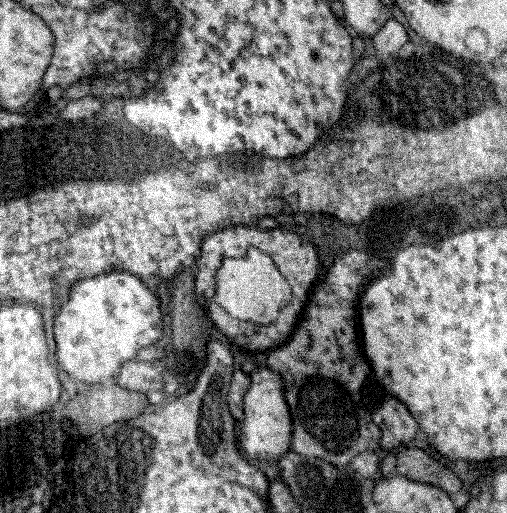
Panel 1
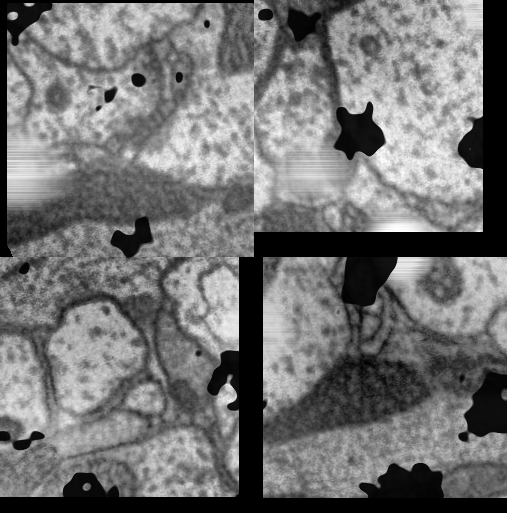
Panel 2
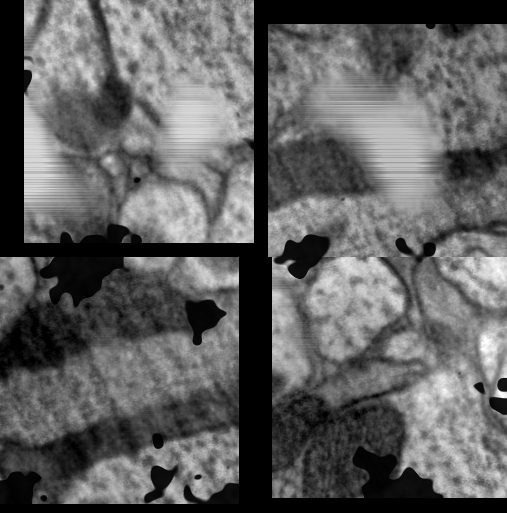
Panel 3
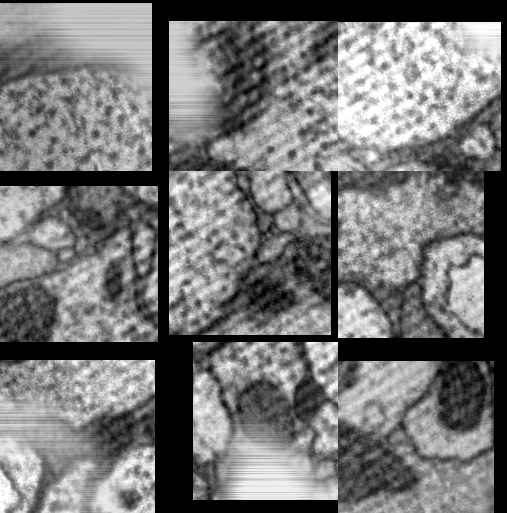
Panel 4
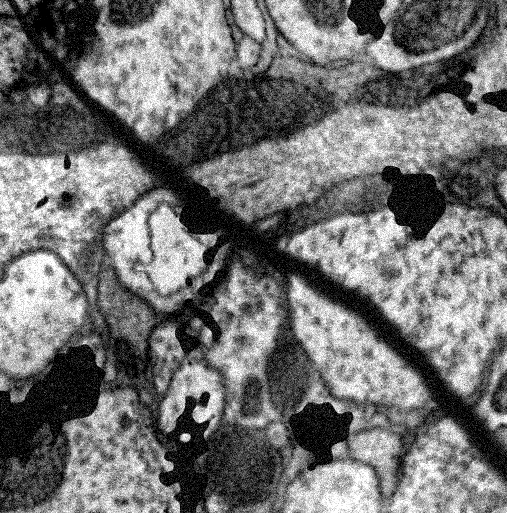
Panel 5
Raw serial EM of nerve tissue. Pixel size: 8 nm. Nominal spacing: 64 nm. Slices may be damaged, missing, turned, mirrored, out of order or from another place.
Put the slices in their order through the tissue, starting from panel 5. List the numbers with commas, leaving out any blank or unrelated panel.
5, 2, 3, 4, 1

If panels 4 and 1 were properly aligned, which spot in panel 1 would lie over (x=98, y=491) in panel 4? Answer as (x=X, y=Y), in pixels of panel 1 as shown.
(x=368, y=289)

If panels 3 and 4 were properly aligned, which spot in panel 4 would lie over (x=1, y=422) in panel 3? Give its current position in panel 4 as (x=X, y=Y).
(x=37, y=402)

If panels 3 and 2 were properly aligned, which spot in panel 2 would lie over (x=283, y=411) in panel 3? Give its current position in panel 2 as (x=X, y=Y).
(x=16, y=458)

